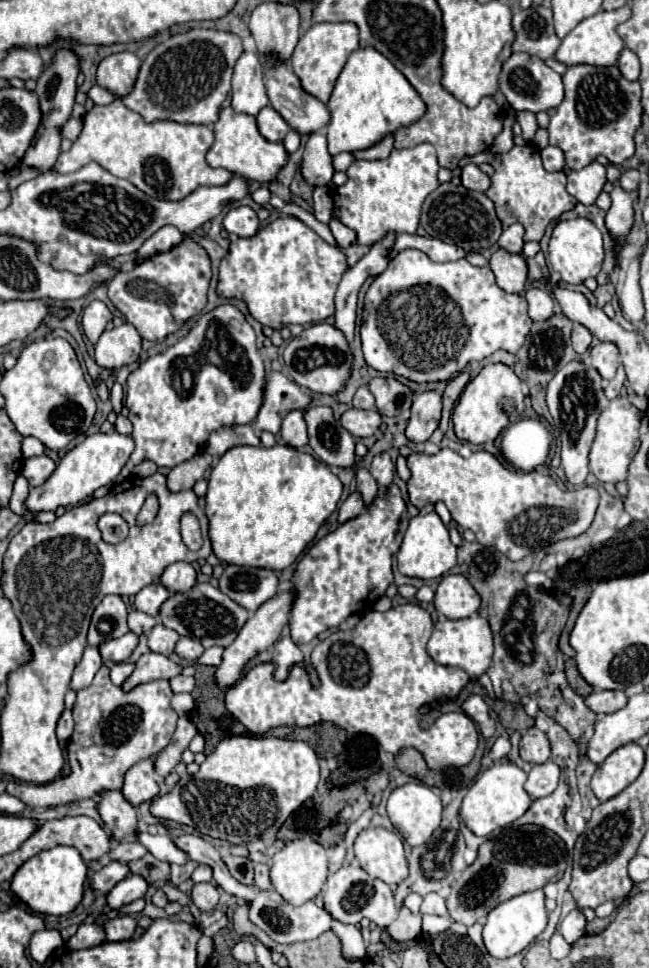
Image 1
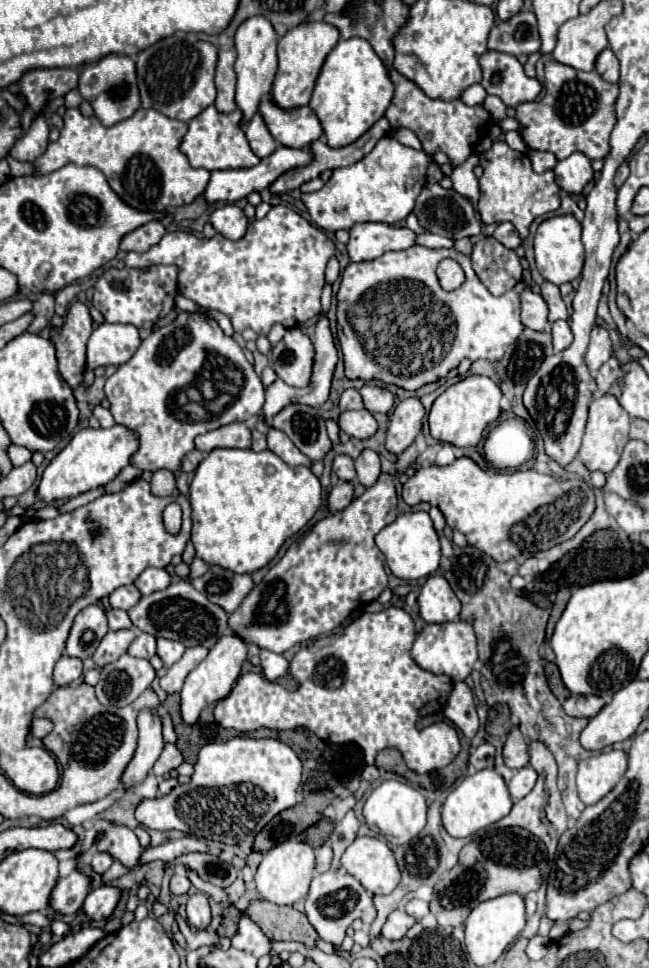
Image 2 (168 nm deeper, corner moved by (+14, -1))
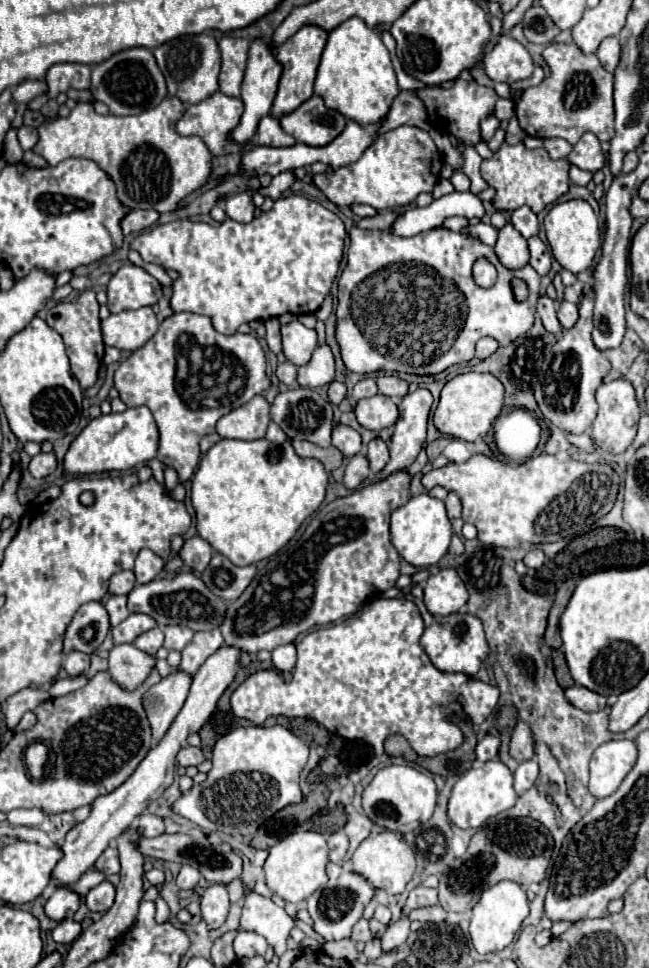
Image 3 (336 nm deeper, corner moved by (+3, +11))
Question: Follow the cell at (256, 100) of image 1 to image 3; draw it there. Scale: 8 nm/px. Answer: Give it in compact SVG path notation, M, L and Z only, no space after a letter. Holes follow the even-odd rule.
M222 37L218 45L222 51L220 91L228 97L240 97L240 85L244 79L250 41L240 37Z

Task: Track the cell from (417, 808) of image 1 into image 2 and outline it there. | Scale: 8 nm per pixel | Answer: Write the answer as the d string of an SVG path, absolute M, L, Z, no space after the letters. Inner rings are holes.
M383 781L371 791L363 805L363 817L371 831L383 835L391 845L403 845L411 841L425 827L427 803L421 791L401 781Z

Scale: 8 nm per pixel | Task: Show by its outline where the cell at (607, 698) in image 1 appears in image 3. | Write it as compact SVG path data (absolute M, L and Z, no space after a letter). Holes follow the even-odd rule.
M574 685L574 687L566 689L566 697L568 697L568 701L572 705L576 705L582 711L600 711L608 703L608 697L606 695L600 695L596 691L590 691L586 687L580 687L580 685Z

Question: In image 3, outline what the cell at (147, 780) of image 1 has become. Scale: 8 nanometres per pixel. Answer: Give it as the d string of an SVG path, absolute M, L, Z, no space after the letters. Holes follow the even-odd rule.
M174 671L164 677L158 685L144 693L144 709L152 727L154 741L160 741L170 729L172 721L180 713L190 687L190 677L186 673Z

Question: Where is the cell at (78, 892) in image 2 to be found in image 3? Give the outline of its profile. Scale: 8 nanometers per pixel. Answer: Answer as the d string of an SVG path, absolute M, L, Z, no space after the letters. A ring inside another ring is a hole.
M56 885L52 897L48 899L48 903L44 905L44 911L50 919L54 921L62 921L66 917L72 917L78 907L82 903L82 897L72 889L72 887L64 887L64 885Z

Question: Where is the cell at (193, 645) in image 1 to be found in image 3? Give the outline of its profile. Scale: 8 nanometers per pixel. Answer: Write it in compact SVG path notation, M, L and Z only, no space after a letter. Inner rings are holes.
M168 625L168 627L164 627L162 629L164 631L164 647L170 651L170 649L174 649L174 651L182 651L188 643L190 643L190 639L192 639L192 635L194 635L194 631L192 629L188 629L188 627L180 627L180 625Z

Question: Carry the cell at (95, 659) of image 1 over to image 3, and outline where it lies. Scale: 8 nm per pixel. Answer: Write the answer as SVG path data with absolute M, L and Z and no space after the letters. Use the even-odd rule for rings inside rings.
M72 651L64 657L64 669L68 671L70 677L76 677L76 675L82 675L86 673L90 667L90 655L86 653L80 653L80 651Z

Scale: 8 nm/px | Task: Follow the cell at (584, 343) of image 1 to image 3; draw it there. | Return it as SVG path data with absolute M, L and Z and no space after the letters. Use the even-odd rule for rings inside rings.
M560 303L560 309L558 309L558 321L562 325L562 329L572 329L578 321L578 305L574 303Z

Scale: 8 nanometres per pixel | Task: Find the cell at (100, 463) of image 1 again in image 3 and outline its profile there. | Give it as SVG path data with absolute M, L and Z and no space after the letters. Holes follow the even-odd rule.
M148 407L126 409L124 413L108 413L92 419L72 441L64 457L64 475L92 475L104 471L128 471L156 457L158 427Z

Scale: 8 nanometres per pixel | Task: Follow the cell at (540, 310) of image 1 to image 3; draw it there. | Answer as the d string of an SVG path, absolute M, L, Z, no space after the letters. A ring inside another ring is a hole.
M540 295L538 303L536 303L536 311L538 311L544 327L550 333L560 333L562 331L558 319L556 319L556 301L554 299L550 299L548 295Z

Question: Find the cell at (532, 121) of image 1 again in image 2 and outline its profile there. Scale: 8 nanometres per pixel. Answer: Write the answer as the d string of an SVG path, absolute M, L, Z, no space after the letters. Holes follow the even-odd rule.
M509 131L509 133L505 135L505 141L507 141L507 145L509 145L511 149L515 149L515 151L519 151L519 153L527 153L527 149L529 149L517 131Z

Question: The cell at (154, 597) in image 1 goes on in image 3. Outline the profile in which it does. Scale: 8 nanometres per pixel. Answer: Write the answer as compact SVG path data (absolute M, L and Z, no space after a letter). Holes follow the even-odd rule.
M120 571L110 579L110 593L112 595L128 595L136 585L134 571Z

